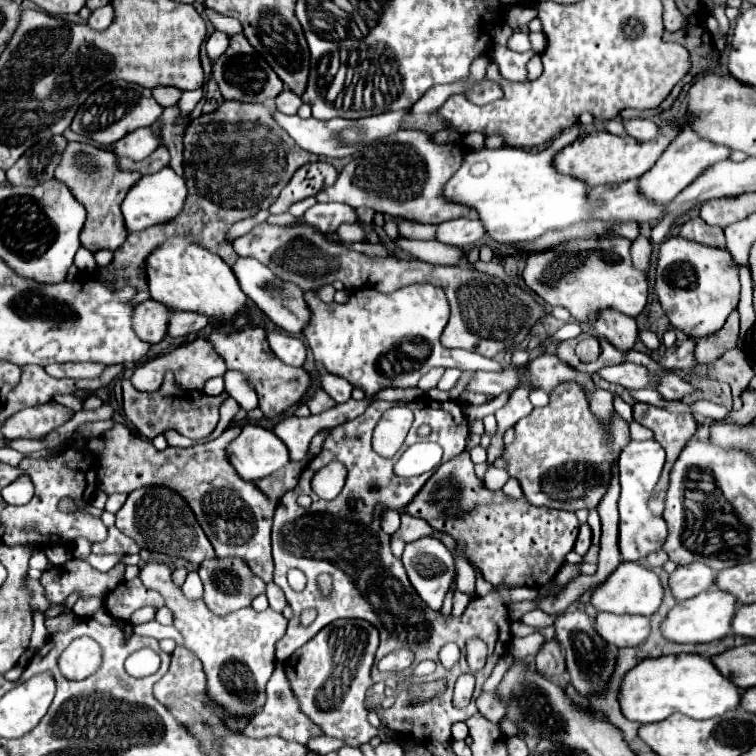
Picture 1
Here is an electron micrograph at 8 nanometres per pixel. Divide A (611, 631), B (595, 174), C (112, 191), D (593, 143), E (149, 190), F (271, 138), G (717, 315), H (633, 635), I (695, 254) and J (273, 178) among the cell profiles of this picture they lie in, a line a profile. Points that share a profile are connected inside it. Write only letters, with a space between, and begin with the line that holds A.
A H
B D
C
E
F J
G I

